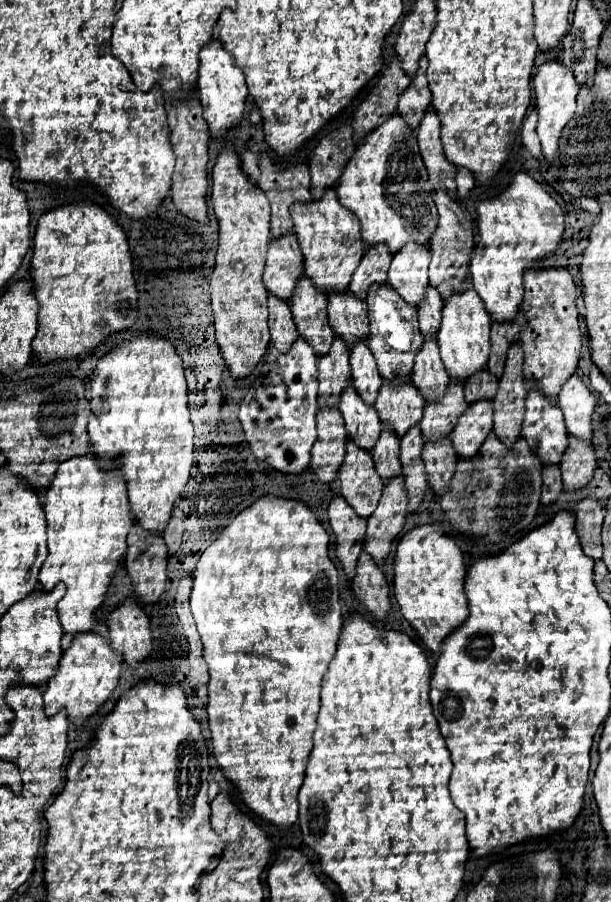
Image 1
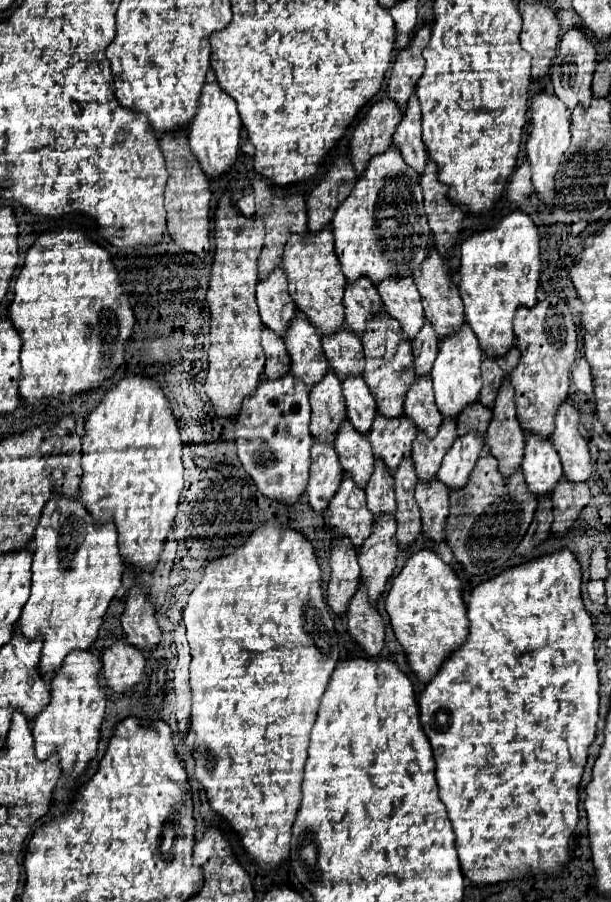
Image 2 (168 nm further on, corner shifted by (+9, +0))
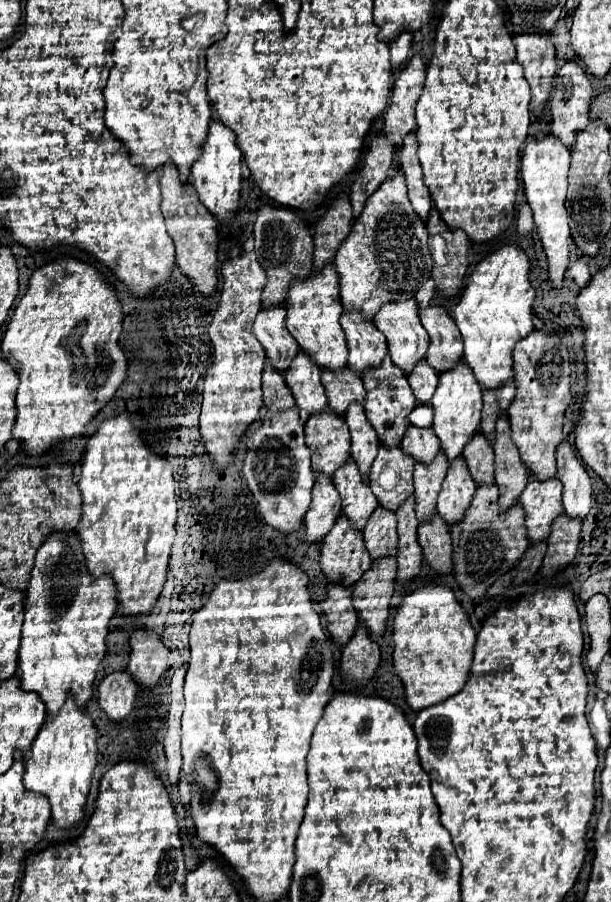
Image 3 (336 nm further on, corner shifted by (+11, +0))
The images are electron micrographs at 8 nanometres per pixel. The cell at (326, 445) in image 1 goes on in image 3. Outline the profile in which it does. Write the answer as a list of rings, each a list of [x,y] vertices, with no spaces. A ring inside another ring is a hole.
[[[318,475],[312,489],[312,503],[306,511],[306,535],[310,543],[322,541],[332,529],[336,517],[340,515],[340,493],[336,491],[332,479]]]

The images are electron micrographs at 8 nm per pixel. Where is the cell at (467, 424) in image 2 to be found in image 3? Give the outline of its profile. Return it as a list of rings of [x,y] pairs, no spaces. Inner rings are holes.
[[[478,433],[470,439],[470,443],[464,447],[462,455],[468,461],[468,469],[476,481],[476,485],[494,481],[494,451],[492,451],[490,441],[482,433]]]

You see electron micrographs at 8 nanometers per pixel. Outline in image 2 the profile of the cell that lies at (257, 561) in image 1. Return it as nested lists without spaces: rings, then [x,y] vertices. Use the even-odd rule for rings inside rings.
[[[274,523],[262,525],[250,537],[246,537],[246,541],[240,547],[236,547],[230,555],[212,561],[204,569],[202,581],[190,593],[190,601],[184,607],[184,625],[186,625],[186,633],[188,633],[188,643],[192,649],[190,727],[196,733],[194,777],[196,777],[196,781],[200,781],[202,789],[206,791],[206,797],[208,797],[208,803],[210,803],[214,815],[226,819],[228,825],[238,833],[240,845],[244,847],[244,851],[248,853],[252,863],[264,871],[274,871],[282,863],[286,863],[290,857],[288,855],[290,853],[290,835],[292,835],[292,825],[296,821],[296,813],[300,809],[300,799],[302,799],[302,779],[304,779],[304,763],[308,757],[310,729],[316,721],[320,699],[326,691],[330,675],[336,669],[336,663],[340,657],[338,635],[334,631],[334,621],[332,621],[330,609],[324,603],[324,595],[322,595],[322,587],[320,587],[320,567],[318,567],[318,561],[316,561],[310,541],[300,531],[290,531],[290,529],[274,525]]]

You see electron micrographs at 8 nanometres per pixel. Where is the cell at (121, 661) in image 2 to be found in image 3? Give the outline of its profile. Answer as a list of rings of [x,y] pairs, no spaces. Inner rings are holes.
[[[126,671],[110,673],[98,685],[98,703],[112,721],[122,721],[134,707],[138,683]]]

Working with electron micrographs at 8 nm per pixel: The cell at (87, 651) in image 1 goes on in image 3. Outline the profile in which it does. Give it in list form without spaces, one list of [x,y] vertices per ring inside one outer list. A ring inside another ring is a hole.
[[[68,695],[58,715],[46,717],[32,743],[30,759],[26,759],[24,787],[48,797],[52,805],[52,821],[58,827],[72,827],[84,817],[84,803],[90,791],[92,771],[96,767],[98,755],[96,737],[98,731],[88,711],[76,705],[74,695]]]

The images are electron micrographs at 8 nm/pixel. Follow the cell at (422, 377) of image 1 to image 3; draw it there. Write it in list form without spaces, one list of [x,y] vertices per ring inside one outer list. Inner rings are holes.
[[[408,425],[408,431],[400,443],[402,451],[412,455],[414,459],[422,461],[422,463],[430,463],[436,453],[440,451],[440,439],[436,439],[436,433],[432,431],[432,427],[416,427],[416,425]]]

